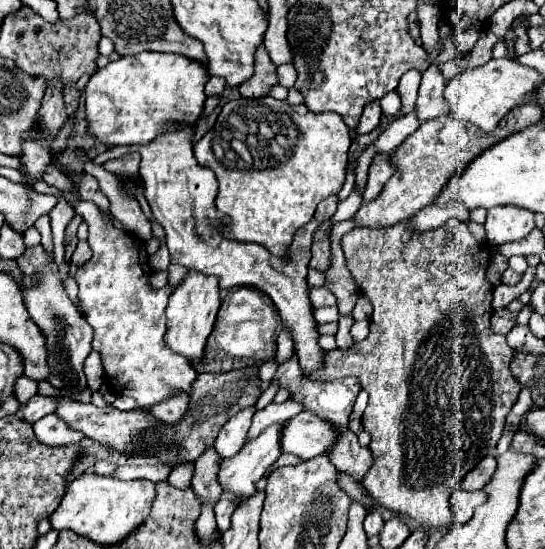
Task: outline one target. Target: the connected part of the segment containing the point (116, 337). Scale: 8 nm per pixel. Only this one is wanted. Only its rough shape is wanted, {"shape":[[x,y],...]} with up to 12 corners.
{"shape":[[101,218],[77,268],[107,384],[149,408],[195,368],[163,342],[173,286],[149,254]]}

